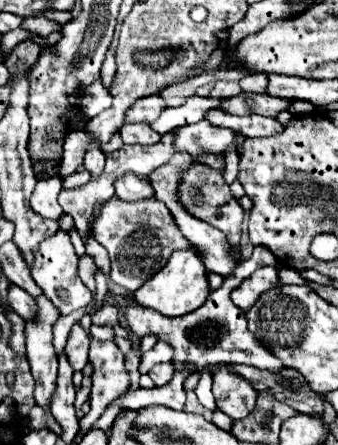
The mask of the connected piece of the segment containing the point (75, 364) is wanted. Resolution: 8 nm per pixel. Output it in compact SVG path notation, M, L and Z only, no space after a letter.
M76 323L72 327L68 343L66 343L66 355L68 355L68 361L74 371L82 371L84 365L88 363L89 345L90 339L86 335L86 331Z

